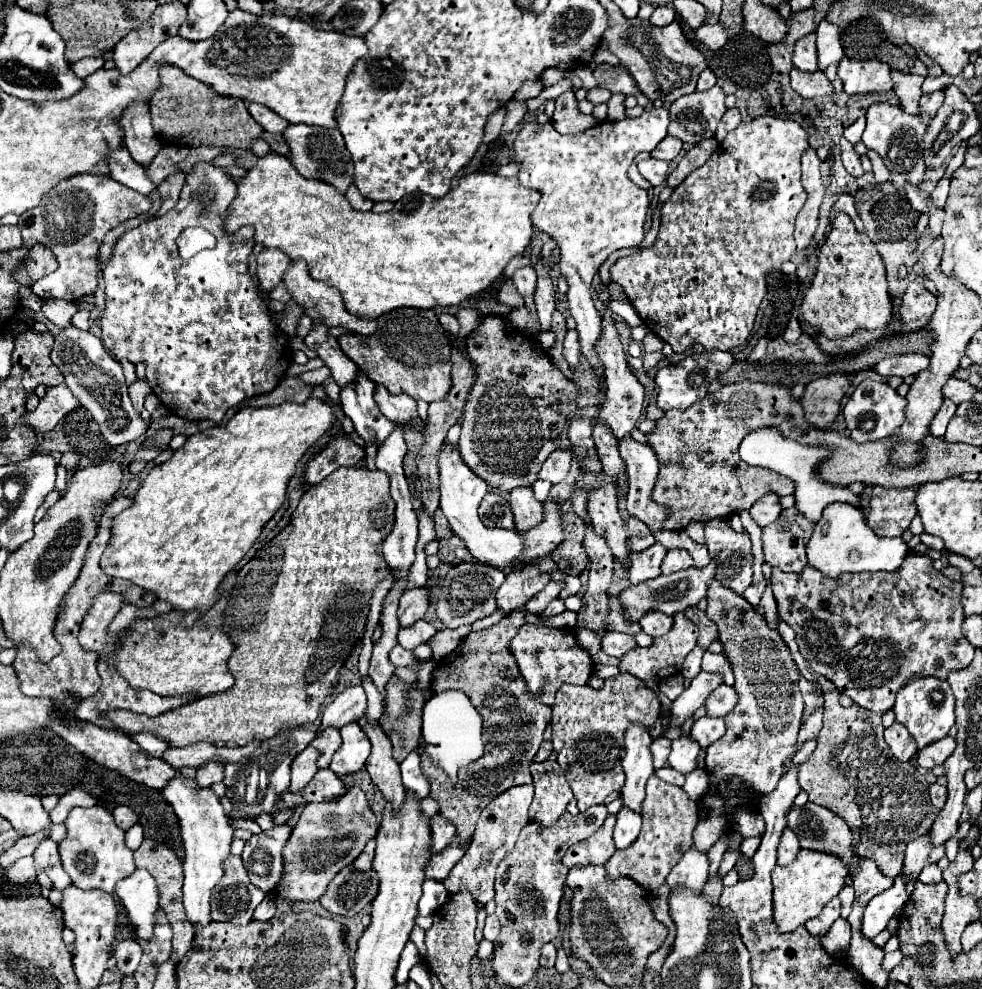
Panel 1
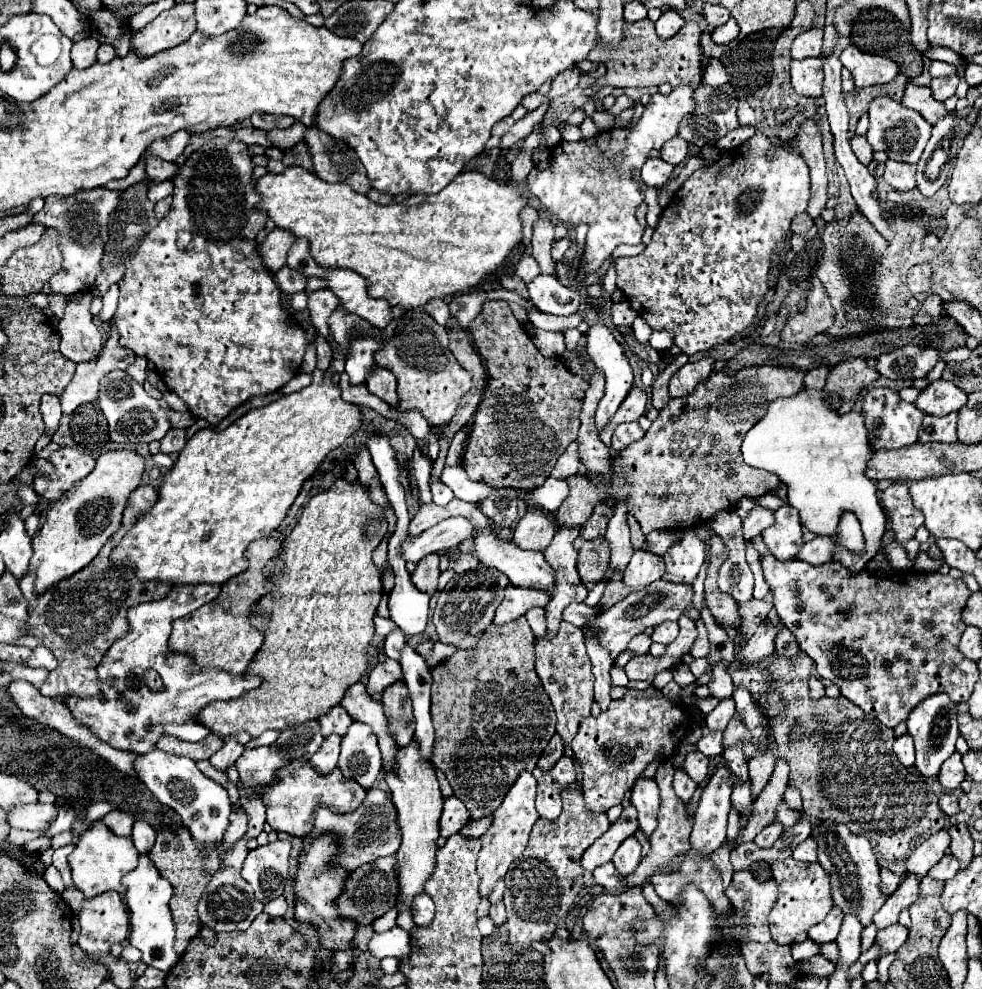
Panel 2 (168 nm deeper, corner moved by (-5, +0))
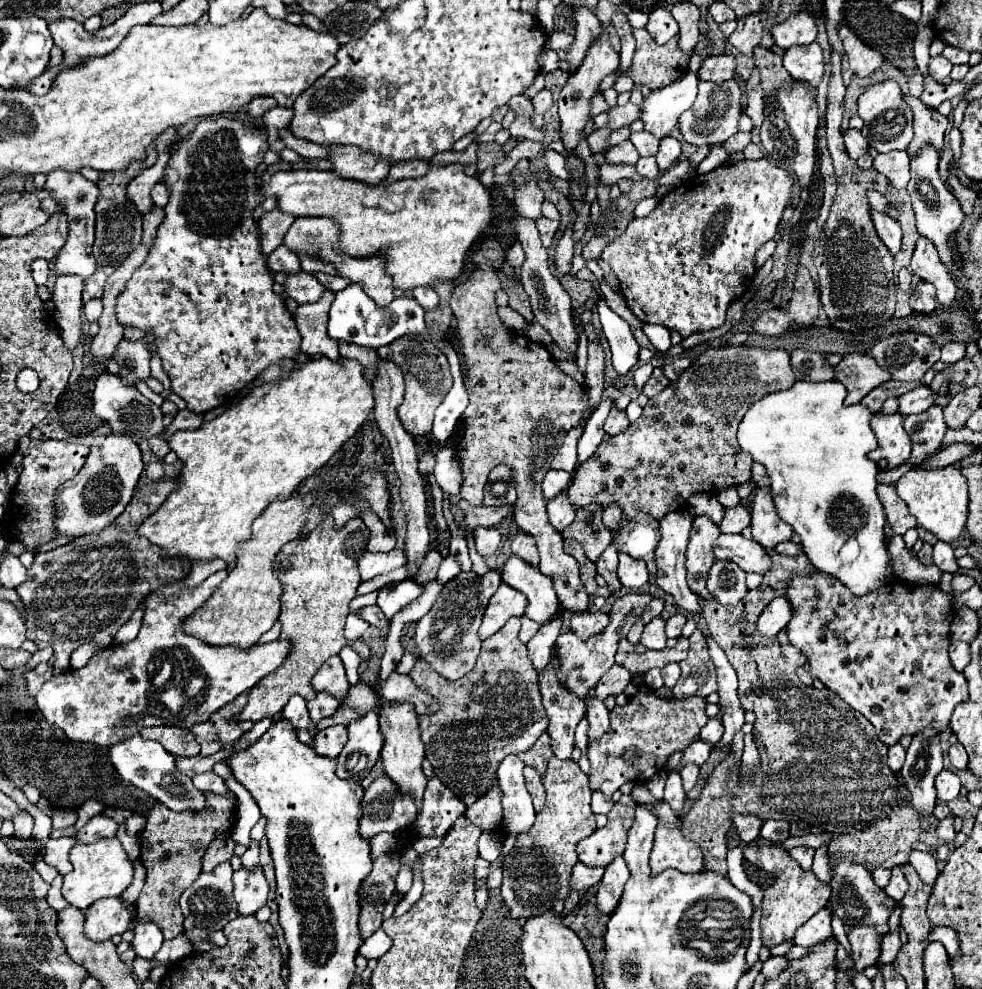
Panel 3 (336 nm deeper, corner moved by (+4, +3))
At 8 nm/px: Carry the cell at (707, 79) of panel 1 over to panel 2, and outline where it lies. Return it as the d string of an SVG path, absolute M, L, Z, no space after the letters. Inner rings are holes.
M711 58L707 68L705 68L705 74L703 74L703 84L717 88L717 86L721 86L725 82L729 82L729 74L725 72L725 68L723 68L723 64L719 60Z

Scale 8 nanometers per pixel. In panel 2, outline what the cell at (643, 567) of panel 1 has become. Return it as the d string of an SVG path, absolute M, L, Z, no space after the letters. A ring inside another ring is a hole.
M635 550L631 562L627 564L623 572L623 582L631 588L645 588L647 584L659 580L663 576L663 558L647 552L647 550Z

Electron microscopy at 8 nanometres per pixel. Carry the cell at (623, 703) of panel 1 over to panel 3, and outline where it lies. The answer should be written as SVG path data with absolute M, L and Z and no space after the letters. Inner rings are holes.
M640 685L628 705L616 705L614 711L610 711L610 731L602 741L588 747L588 759L592 765L590 789L602 791L606 799L612 799L612 795L628 781L646 783L664 767L670 755L698 739L706 721L706 699L660 699L650 687Z

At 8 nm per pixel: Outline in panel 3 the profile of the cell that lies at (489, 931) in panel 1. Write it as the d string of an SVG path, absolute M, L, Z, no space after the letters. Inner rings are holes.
M494 861L494 863L490 863L490 875L488 875L486 883L490 889L494 889L500 885L500 881L502 881L502 867L498 861Z

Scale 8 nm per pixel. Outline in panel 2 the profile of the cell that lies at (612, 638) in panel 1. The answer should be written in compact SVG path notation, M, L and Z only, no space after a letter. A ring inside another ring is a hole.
M637 634L637 636L629 642L627 650L629 650L631 654L645 654L645 652L649 652L649 646L651 646L651 638L649 638L647 634Z

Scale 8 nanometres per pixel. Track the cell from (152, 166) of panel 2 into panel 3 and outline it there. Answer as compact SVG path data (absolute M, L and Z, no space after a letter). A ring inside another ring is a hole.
M168 151L160 153L158 159L150 169L146 171L140 171L126 187L126 199L132 201L136 205L136 209L146 215L150 213L152 209L152 197L150 197L150 191L156 183L164 181L165 169L170 159L170 153Z

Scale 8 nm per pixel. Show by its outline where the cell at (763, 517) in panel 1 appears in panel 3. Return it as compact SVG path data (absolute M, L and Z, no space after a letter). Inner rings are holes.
M742 505L724 509L724 517L720 521L720 531L722 533L742 533L750 525L750 513Z

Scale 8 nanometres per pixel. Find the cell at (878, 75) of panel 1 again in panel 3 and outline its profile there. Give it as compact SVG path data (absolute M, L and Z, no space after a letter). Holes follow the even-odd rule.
M840 25L838 35L840 35L844 49L846 49L846 55L850 59L850 69L858 77L868 77L874 69L878 69L882 65L882 61L884 61L882 53L868 47L866 43L862 43L848 25Z

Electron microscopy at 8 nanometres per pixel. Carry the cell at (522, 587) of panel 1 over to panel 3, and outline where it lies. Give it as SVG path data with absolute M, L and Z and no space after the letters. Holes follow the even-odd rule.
M502 583L498 587L498 591L492 595L492 599L484 611L484 621L480 625L480 639L488 639L496 631L500 631L510 617L524 615L526 603L528 601L524 599L524 595L520 591Z

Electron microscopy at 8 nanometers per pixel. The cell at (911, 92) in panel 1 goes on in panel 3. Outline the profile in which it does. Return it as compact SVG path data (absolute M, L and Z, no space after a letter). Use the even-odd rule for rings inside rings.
M904 97L904 101L914 111L914 137L906 147L906 153L910 155L910 159L914 159L926 145L930 145L938 153L942 153L948 119L944 115L940 115L938 111L928 109L918 97Z

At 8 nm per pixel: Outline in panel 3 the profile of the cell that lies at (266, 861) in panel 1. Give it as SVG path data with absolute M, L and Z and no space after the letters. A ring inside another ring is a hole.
M242 867L240 871L234 873L234 901L236 901L236 913L242 917L256 915L256 911L266 905L268 883L262 869L246 871Z

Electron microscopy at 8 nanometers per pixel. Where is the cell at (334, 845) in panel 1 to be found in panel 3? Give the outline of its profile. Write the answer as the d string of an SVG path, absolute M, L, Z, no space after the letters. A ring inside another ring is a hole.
M382 775L372 781L372 785L364 793L362 801L364 817L360 821L360 833L364 837L374 837L380 831L396 833L416 821L416 803L408 793L400 793L396 783Z

